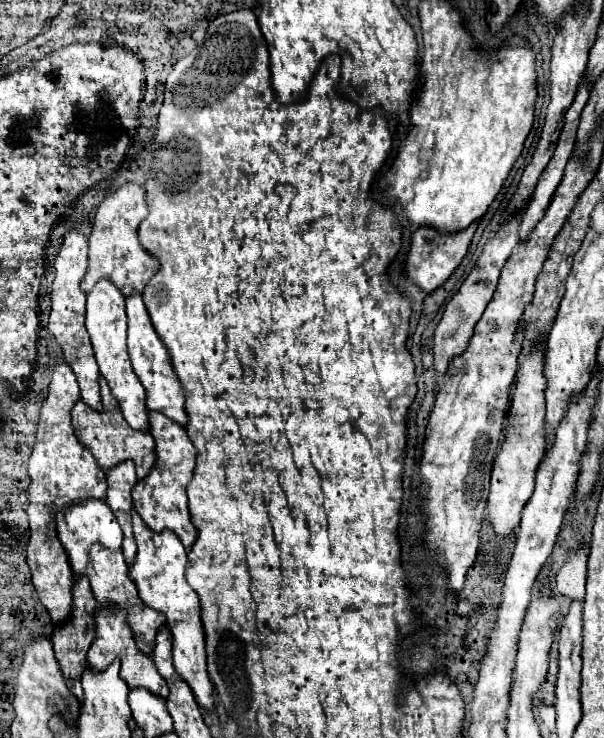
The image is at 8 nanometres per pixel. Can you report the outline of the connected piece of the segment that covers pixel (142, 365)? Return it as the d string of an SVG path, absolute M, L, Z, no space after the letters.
M132 293L126 297L126 315L128 315L128 353L130 353L134 373L138 375L140 383L146 389L146 407L150 411L160 411L162 415L166 415L168 419L172 419L180 425L186 425L188 417L184 411L184 393L180 389L182 385L178 383L178 377L170 363L170 355L154 331L150 315L148 315L140 295Z

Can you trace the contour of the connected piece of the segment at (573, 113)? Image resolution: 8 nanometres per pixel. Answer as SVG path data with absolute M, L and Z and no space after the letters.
M580 87L578 93L576 93L576 99L572 103L572 107L566 111L566 123L564 123L564 129L560 133L556 151L554 151L548 167L542 171L542 175L538 179L538 185L536 185L532 197L530 197L530 203L528 203L528 207L522 213L520 233L518 233L520 241L518 243L526 243L528 235L536 227L536 223L544 217L544 213L548 209L548 203L552 201L552 195L554 195L558 183L562 181L564 167L566 167L566 163L568 163L568 159L572 155L572 149L574 149L576 127L580 123L580 111L584 109L586 101L588 101L588 89Z

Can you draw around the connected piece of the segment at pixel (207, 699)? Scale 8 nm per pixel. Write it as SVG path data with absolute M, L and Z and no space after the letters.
M132 507L132 525L134 525L134 539L138 545L138 553L134 563L130 565L130 579L138 587L140 599L166 615L166 623L172 631L172 661L176 673L190 685L190 689L196 695L196 701L212 709L214 707L214 687L212 681L206 673L206 649L204 649L204 627L200 619L200 601L196 591L188 585L186 581L186 549L182 541L172 533L172 531L162 531L162 533L152 533L148 525L140 519L138 511Z

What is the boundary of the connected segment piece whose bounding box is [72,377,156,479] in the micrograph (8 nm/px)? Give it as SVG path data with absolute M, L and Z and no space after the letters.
M100 377L100 387L102 387L102 411L96 411L92 407L88 407L82 399L78 399L72 407L72 425L76 429L78 439L92 451L92 455L96 457L98 465L106 471L114 465L118 465L120 461L132 459L136 463L136 475L142 479L154 465L154 439L148 431L136 431L130 429L126 419L122 417L122 411L116 403L116 399L110 393L110 387L106 383L104 377Z

